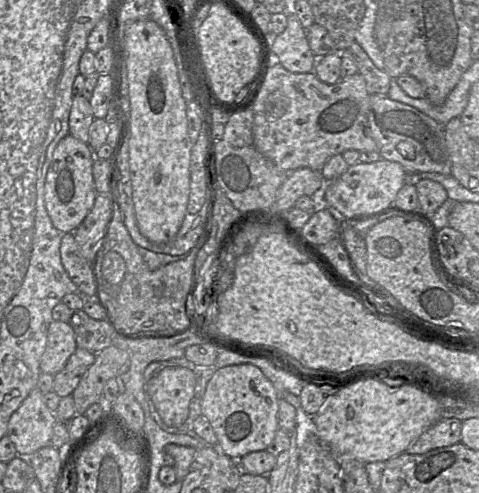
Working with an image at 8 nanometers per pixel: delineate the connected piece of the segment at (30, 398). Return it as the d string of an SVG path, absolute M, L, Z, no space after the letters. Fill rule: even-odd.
M35 387L11 415L6 435L14 443L18 454L32 455L51 445L56 421L55 413L44 401L43 392Z

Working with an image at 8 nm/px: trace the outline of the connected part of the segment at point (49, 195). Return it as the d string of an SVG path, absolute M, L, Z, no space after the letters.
M71 134L56 146L45 181L45 206L56 229L62 233L74 233L92 209L97 191L92 166L94 151Z

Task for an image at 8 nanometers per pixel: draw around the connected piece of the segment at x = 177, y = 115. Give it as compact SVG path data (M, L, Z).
M135 21L127 25L122 40L126 50L122 93L129 103L130 132L126 141L136 221L147 240L153 244L164 244L178 233L190 194L193 143L187 131L186 102L181 92L173 48L157 23Z

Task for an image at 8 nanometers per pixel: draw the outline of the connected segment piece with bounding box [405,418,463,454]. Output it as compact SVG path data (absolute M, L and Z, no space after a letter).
M457 418L440 419L412 442L405 452L424 454L433 449L460 443L462 422Z

